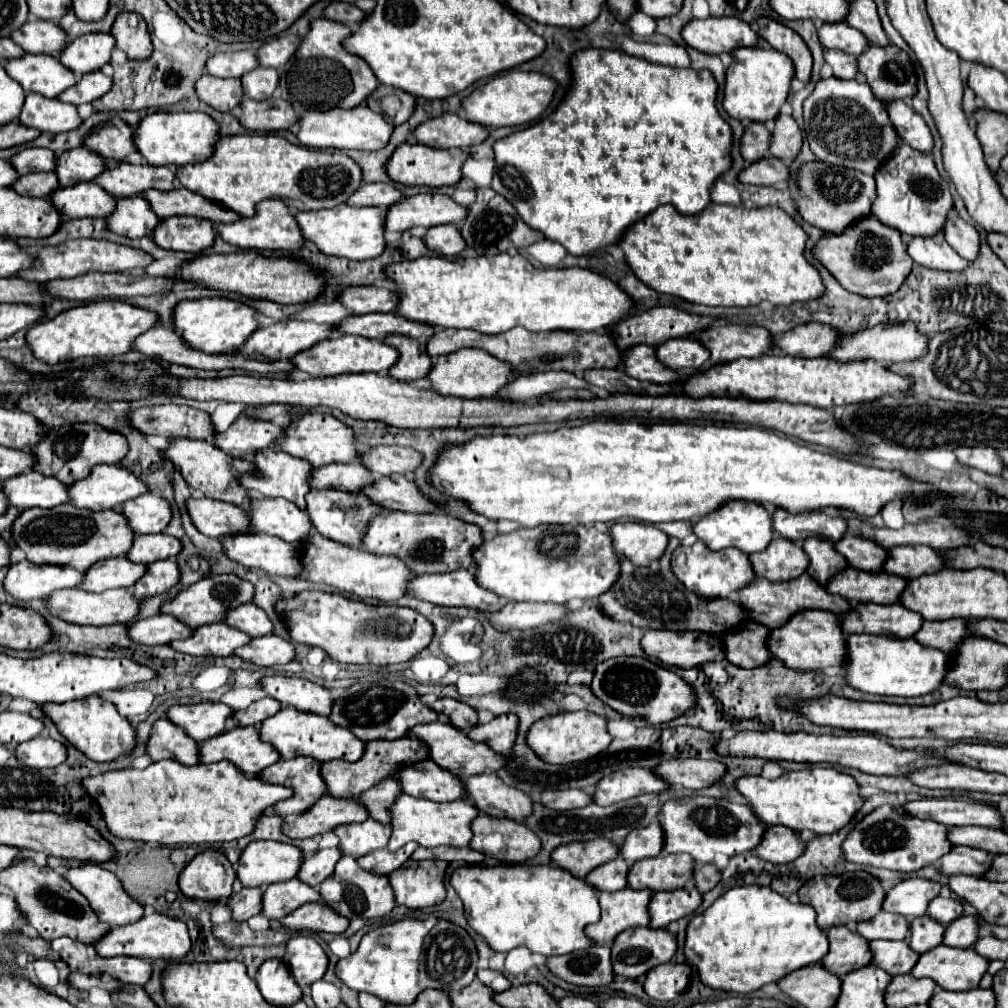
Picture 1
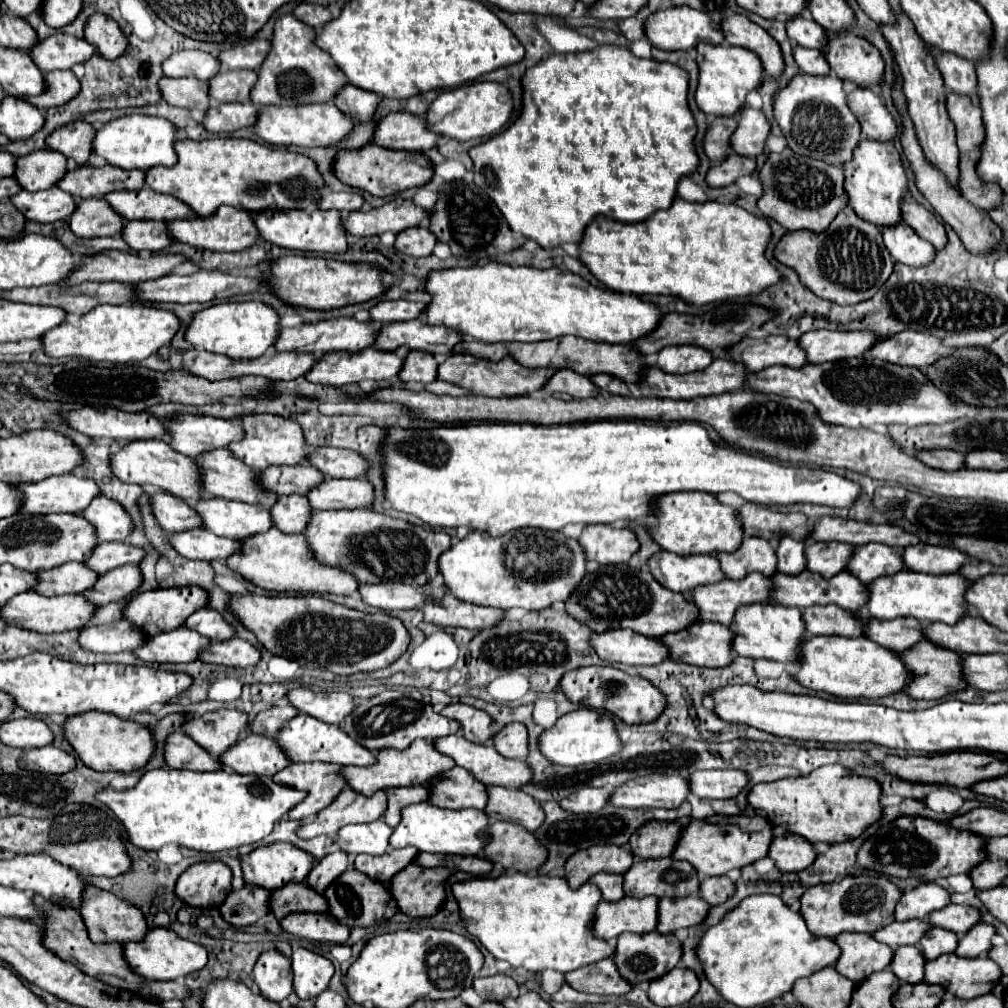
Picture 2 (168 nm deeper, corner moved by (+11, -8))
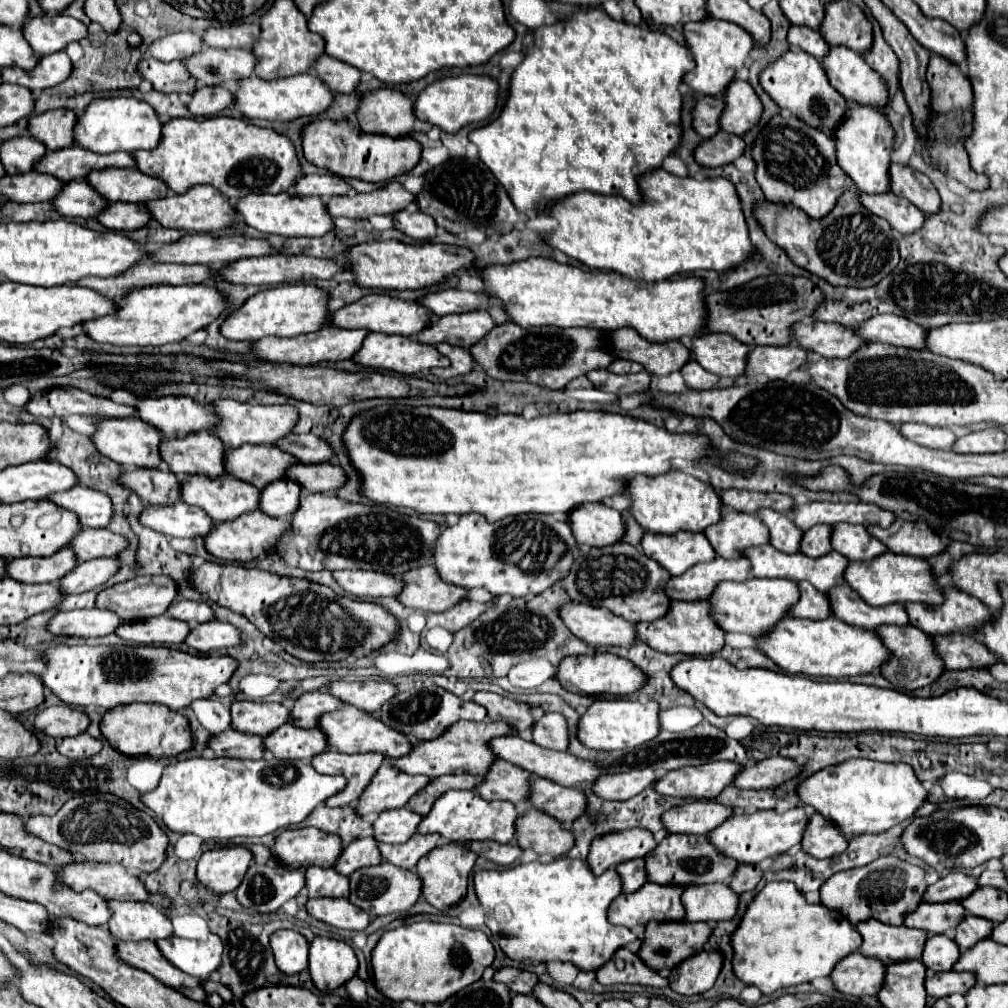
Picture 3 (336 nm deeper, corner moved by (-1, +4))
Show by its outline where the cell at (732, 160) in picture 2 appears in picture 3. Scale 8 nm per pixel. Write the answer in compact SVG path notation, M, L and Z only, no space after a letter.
M718 131L694 149L694 159L704 167L720 167L736 161L744 153L744 141L732 133Z

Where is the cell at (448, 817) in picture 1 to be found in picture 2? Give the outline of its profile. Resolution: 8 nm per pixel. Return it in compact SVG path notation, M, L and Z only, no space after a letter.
M426 801L414 803L402 809L400 823L390 837L390 849L416 847L420 853L444 853L444 855L482 855L484 841L478 839L480 831L488 831L488 817L480 809L440 809Z

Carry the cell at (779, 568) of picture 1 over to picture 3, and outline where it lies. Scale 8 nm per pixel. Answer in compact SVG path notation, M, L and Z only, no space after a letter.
M722 509L720 523L706 527L704 535L714 547L716 555L724 559L740 559L744 547L768 543L768 529L756 515L728 509Z

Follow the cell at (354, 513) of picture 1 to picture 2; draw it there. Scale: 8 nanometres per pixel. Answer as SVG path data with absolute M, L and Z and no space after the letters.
M302 495L280 497L276 507L270 509L272 519L276 519L276 527L284 533L302 533L310 523L310 501Z

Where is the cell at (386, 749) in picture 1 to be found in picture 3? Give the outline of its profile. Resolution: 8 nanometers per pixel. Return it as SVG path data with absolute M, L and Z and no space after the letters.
M460 721L456 723L456 727L450 727L444 735L440 735L440 739L434 741L422 741L418 745L414 745L412 753L400 759L394 759L396 767L400 767L400 771L408 771L410 775L428 775L428 777L440 777L440 775L454 775L454 773L470 773L470 775L486 775L492 761L496 759L492 749L490 749L490 741L494 737L502 737L502 735L512 735L512 727L504 721L498 723L472 723L472 721Z

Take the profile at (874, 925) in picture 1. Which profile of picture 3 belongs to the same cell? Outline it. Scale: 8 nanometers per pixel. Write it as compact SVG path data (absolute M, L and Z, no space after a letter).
M922 901L920 907L912 915L908 915L904 925L928 931L930 935L950 933L964 919L964 915L966 909L958 901L944 901L944 903Z

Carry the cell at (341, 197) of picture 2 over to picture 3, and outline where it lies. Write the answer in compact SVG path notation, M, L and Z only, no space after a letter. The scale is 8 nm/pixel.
M302 175L292 187L296 195L318 195L324 199L352 193L352 187L338 175Z

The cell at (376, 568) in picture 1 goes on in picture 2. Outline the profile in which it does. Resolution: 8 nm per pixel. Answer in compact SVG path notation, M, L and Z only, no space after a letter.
M272 529L264 535L256 535L252 539L244 541L246 547L240 551L240 555L232 555L226 563L230 569L244 575L244 579L252 581L254 585L260 585L268 591L278 593L332 593L332 595L354 595L360 587L358 579L350 571L340 571L338 567L324 565L316 559L314 551L310 549L304 535L288 535L278 529Z

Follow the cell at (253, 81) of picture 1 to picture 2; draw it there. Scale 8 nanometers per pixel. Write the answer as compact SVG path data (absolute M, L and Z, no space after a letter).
M222 71L210 79L212 103L248 103L250 91L256 85L256 71Z

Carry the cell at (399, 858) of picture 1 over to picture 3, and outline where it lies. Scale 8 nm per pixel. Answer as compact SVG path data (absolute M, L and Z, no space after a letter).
M414 833L402 845L380 843L380 851L382 851L384 861L388 861L388 863L392 863L396 867L402 867L402 869L416 869L418 859L424 857L426 853L430 853L440 843L442 843L442 837L438 833L430 833L430 835Z

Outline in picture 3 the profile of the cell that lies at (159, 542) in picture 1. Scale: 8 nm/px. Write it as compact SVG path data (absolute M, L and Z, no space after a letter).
M80 529L70 543L78 561L90 561L98 557L114 557L126 547L126 539L108 529Z

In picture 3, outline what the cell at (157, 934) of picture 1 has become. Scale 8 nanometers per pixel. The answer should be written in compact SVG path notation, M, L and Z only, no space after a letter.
M214 933L202 941L172 937L162 939L156 945L174 967L204 983L222 965L222 941Z

